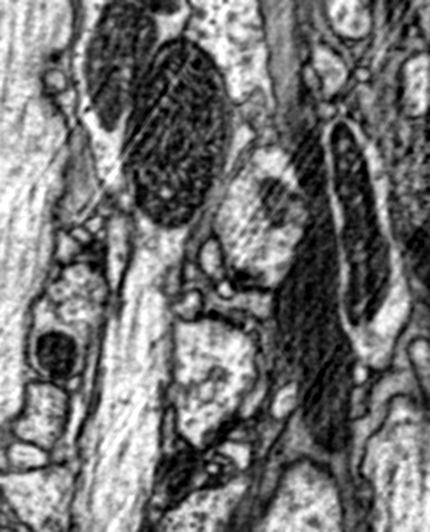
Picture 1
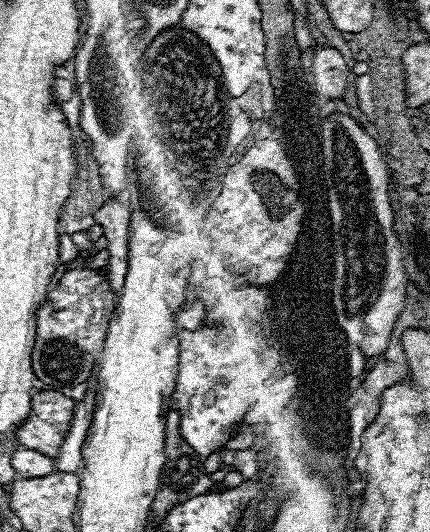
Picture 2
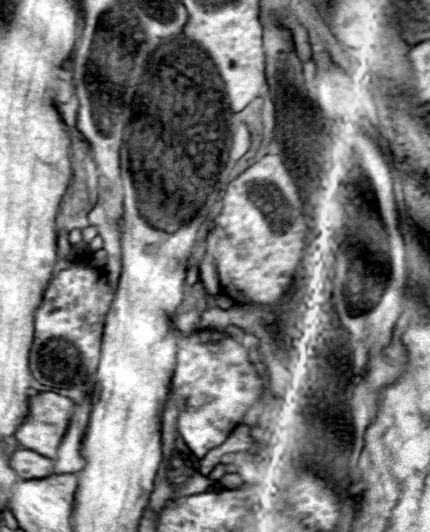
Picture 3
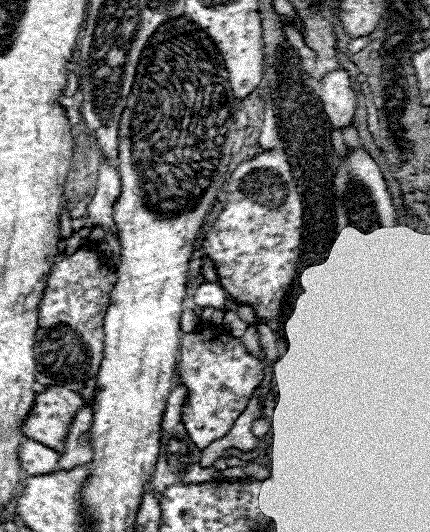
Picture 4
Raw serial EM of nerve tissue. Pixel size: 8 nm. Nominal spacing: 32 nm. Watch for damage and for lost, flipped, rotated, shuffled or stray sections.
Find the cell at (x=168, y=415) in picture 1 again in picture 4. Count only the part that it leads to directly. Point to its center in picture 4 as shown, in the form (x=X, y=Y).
(x=179, y=462)

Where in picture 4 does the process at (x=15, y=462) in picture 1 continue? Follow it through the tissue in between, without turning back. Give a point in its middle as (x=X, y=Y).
(x=34, y=458)

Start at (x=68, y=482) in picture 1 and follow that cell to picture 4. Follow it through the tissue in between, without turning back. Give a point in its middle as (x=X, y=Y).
(x=50, y=506)

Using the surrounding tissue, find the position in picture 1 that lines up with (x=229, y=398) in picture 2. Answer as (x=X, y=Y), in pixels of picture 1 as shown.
(x=225, y=391)

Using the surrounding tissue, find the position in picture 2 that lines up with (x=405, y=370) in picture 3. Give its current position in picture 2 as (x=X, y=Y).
(x=401, y=371)

